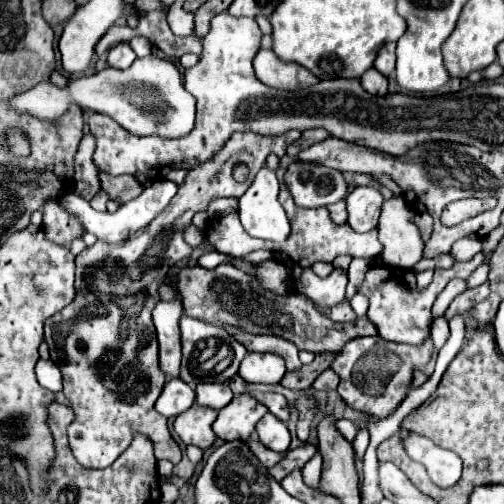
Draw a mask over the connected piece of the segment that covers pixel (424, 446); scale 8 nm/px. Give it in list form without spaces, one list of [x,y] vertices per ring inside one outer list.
[[[401,432],[401,444],[411,460],[421,462],[431,478],[431,482],[439,488],[451,488],[462,475],[462,460],[449,450],[435,446],[431,440],[407,432]]]

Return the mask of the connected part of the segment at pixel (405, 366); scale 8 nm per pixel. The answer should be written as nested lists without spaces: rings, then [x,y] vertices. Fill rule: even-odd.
[[[367,336],[347,342],[331,368],[341,378],[337,392],[351,408],[367,412],[369,416],[375,418],[385,418],[409,394],[415,366],[419,366],[421,362],[429,362],[431,358],[433,358],[431,338],[427,338],[419,346],[411,346],[411,344],[385,342],[379,336]]]

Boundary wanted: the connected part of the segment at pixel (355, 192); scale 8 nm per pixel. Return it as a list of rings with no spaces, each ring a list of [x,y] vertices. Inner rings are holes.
[[[359,186],[353,188],[347,198],[347,224],[357,232],[369,232],[377,226],[383,196],[373,186]]]

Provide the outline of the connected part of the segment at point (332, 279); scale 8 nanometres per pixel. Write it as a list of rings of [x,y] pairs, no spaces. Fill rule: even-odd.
[[[305,268],[301,280],[295,286],[297,292],[301,290],[301,294],[305,294],[315,304],[315,308],[323,312],[325,308],[331,308],[345,298],[347,272],[335,268],[327,278],[319,278],[311,268]]]

